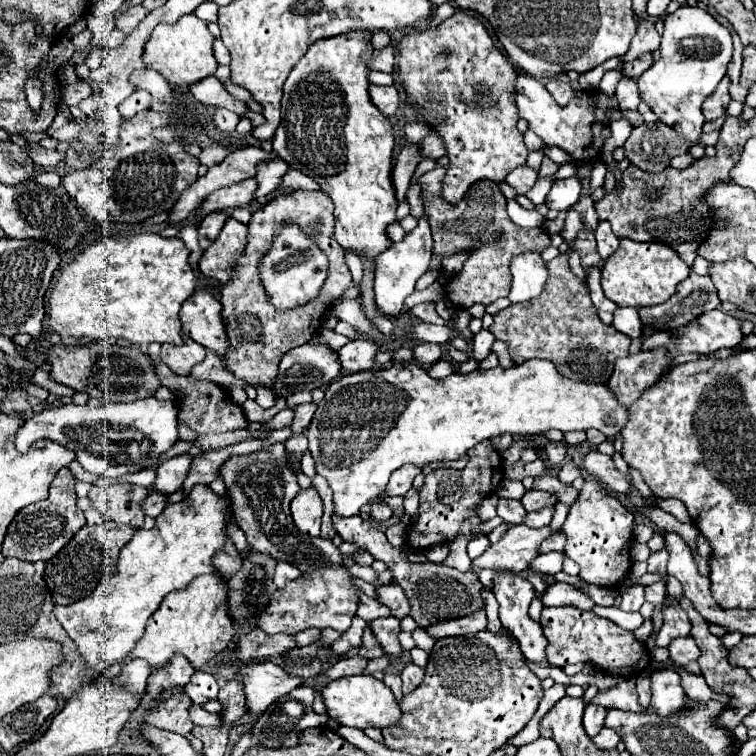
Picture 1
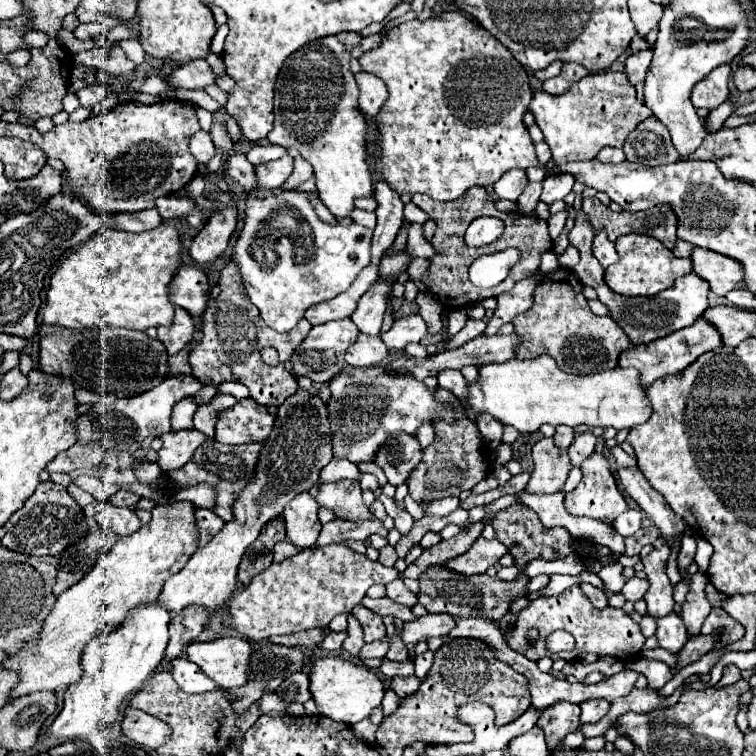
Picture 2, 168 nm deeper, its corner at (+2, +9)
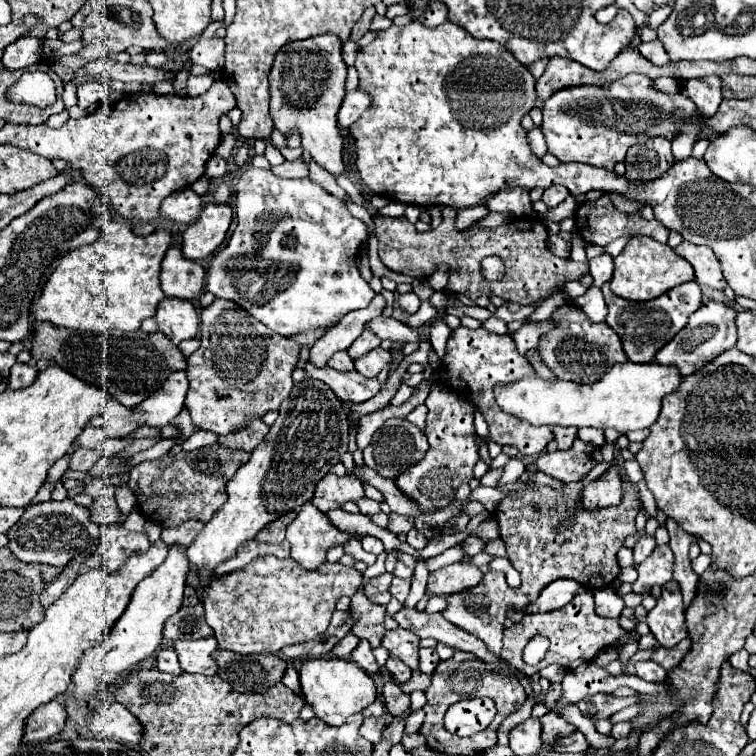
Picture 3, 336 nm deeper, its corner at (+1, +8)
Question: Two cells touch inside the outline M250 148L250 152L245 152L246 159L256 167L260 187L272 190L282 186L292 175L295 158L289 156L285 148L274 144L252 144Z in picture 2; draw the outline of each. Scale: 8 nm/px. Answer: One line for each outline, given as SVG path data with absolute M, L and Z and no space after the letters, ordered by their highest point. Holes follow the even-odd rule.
M252 144L250 148L252 148L252 150L250 150L250 152L246 150L245 155L246 159L249 160L254 167L277 160L278 158L281 158L281 156L285 156L285 154L287 154L285 148L274 144L263 146Z
M288 153L277 160L255 166L260 187L272 190L272 188L282 186L292 175L294 166L295 158L289 156Z

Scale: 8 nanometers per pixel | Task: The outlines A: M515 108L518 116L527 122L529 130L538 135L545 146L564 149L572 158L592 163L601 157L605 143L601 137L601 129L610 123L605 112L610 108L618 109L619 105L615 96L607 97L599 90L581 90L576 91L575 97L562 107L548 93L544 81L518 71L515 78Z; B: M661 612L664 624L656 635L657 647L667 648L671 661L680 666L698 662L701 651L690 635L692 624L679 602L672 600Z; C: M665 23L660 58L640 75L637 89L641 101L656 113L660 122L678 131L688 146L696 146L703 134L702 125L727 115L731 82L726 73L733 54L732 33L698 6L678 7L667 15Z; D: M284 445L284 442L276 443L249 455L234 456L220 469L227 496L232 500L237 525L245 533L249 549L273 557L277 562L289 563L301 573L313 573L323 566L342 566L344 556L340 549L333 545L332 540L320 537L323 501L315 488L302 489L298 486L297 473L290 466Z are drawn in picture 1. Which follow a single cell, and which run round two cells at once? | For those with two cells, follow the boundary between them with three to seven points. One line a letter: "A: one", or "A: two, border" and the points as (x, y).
A: one
B: two, border (689, 635), (674, 639), (668, 648)
C: two, border (726, 76), (702, 102), (701, 113), (706, 120)
D: two, border (300, 487), (289, 504), (293, 524), (305, 534), (319, 536)

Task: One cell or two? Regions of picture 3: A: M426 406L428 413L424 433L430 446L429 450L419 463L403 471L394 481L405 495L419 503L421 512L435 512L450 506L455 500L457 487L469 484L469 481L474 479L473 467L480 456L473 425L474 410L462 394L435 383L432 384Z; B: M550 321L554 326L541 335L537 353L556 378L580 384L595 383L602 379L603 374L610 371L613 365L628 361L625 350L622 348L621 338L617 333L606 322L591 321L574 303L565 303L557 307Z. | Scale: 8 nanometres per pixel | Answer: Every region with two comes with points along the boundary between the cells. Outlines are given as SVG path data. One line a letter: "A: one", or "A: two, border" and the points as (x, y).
A: one
B: one

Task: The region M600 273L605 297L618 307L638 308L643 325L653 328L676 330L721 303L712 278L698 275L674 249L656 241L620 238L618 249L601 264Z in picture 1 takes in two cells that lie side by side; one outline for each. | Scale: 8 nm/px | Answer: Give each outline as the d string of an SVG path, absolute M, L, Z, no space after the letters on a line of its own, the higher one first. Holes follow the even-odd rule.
M622 237L618 249L601 264L600 273L602 279L600 279L600 285L604 295L606 295L605 297L610 301L614 301L618 307L652 307L668 301L670 296L673 296L673 293L677 291L678 283L688 277L690 270L691 268L680 259L678 253L667 245L663 245L663 243L656 241L639 242L628 237Z
M690 270L677 291L664 304L638 308L643 325L676 330L704 312L719 308L721 301L709 276Z

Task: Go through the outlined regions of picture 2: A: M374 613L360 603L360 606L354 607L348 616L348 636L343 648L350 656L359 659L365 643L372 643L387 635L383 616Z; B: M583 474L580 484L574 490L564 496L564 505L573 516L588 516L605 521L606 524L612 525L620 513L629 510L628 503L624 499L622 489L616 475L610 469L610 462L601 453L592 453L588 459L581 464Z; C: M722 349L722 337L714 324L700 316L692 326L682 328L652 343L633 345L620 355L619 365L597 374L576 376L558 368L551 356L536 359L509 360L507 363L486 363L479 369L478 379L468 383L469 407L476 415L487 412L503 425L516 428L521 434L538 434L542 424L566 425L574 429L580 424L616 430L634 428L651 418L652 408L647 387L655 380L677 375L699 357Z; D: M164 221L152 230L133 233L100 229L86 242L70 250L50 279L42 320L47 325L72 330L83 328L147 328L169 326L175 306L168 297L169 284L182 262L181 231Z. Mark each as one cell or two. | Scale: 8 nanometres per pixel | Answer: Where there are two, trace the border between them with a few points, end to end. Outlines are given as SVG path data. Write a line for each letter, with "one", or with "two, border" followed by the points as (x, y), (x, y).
A: two, border (350, 615), (360, 624), (365, 642)
B: one
C: two, border (619, 366), (633, 367), (639, 373), (640, 382), (646, 387)
D: one

